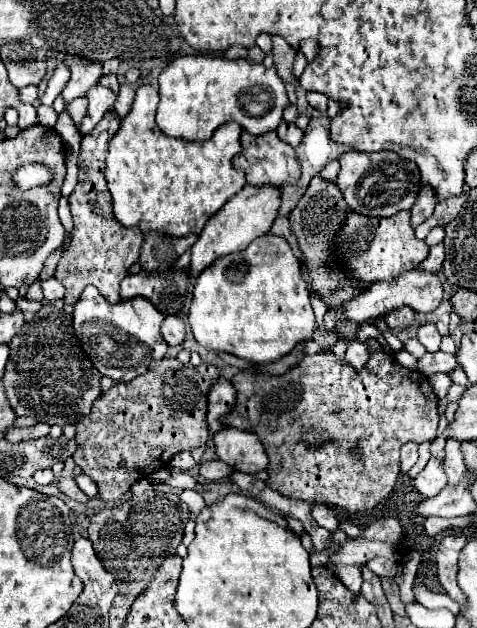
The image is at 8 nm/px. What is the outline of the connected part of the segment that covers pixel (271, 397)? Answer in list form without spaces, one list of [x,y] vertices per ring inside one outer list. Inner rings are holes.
[[[368,339],[366,345],[370,345],[370,365],[364,365],[364,369],[354,369],[348,365],[348,361],[342,357],[338,359],[334,353],[326,351],[326,353],[314,353],[314,355],[308,355],[304,357],[304,361],[300,365],[296,365],[296,369],[290,369],[286,375],[280,375],[280,377],[264,377],[264,375],[254,375],[252,371],[240,371],[240,375],[232,377],[232,385],[236,389],[236,403],[234,407],[220,419],[222,425],[228,425],[228,427],[236,427],[236,429],[244,429],[244,431],[252,431],[260,437],[266,453],[268,453],[268,479],[266,479],[266,485],[274,491],[278,491],[280,495],[284,497],[292,497],[292,499],[302,499],[302,501],[314,501],[314,503],[322,503],[322,505],[336,505],[340,509],[346,509],[348,513],[358,513],[358,511],[364,511],[364,509],[374,509],[382,499],[386,499],[394,485],[396,485],[396,479],[400,475],[400,447],[408,441],[414,441],[414,443],[424,443],[424,441],[432,441],[436,437],[436,429],[438,429],[438,421],[440,421],[440,415],[438,415],[438,397],[428,381],[426,375],[422,375],[420,371],[410,371],[406,367],[402,367],[394,355],[388,355],[380,349],[380,343],[378,339]],[[354,445],[360,445],[364,451],[368,451],[368,459],[360,459],[356,461],[352,455],[350,455],[350,447]]]

